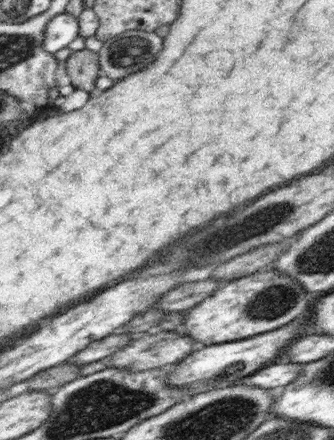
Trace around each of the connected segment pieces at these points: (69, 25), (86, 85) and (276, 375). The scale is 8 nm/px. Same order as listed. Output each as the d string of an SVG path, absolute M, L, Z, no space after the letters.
M65 11L58 14L47 26L47 38L43 48L51 54L67 48L75 39L80 38L80 20Z
M87 48L72 52L67 59L65 69L73 86L87 90L87 93L95 90L97 78L103 75L99 52Z
M307 363L269 364L260 371L239 379L237 384L255 385L279 391L279 386L287 386L293 380L297 380L299 372L303 372L305 366Z

